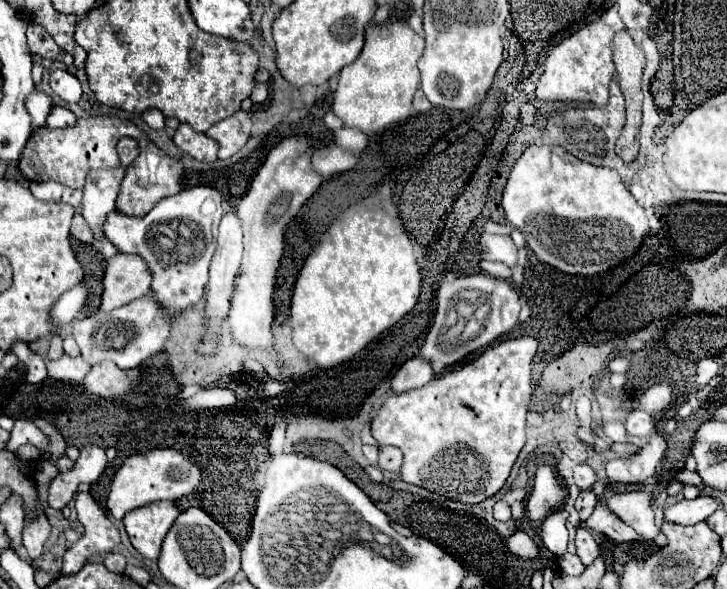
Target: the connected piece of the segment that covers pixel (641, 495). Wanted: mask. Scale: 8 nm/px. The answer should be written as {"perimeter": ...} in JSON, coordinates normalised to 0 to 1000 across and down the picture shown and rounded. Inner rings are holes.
{"perimeter":[[[886,834],[845,837],[842,844],[831,844],[831,851],[883,915],[897,919],[908,905],[908,895],[902,895],[900,888],[900,854],[891,837]]]}

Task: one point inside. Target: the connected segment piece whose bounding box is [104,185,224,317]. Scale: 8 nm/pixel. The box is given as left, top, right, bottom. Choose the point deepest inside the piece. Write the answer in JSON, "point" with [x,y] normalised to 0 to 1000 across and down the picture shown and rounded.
{"point":[243,404]}

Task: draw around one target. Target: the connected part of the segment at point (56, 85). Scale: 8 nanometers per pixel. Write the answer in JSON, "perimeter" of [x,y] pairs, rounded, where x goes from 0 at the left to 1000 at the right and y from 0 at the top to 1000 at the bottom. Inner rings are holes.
{"perimeter":[[[72,121],[69,124],[69,148],[77,161],[83,161],[94,175],[107,175],[113,165],[110,138],[96,127],[94,121]]]}

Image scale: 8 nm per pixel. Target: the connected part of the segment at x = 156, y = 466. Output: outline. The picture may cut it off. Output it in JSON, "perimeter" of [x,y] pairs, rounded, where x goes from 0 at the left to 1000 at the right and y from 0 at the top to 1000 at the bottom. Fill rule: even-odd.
{"perimeter":[[[212,762],[195,772],[182,772],[160,800],[146,847],[146,861],[160,881],[168,881],[171,871],[187,861],[223,847],[242,851],[248,844],[256,844],[278,820],[278,813],[281,813],[281,800],[242,762]]]}

